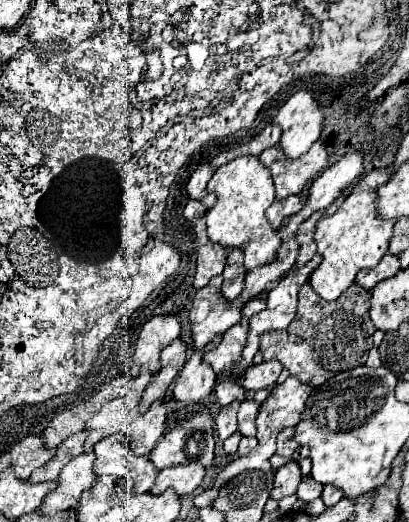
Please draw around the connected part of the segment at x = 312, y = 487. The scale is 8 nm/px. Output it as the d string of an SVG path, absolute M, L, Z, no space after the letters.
M310 478L310 480L300 482L296 496L298 496L300 500L304 500L304 502L312 502L312 500L320 498L322 490L324 490L324 486L322 486L320 482L316 482L316 480L312 480L312 478Z

